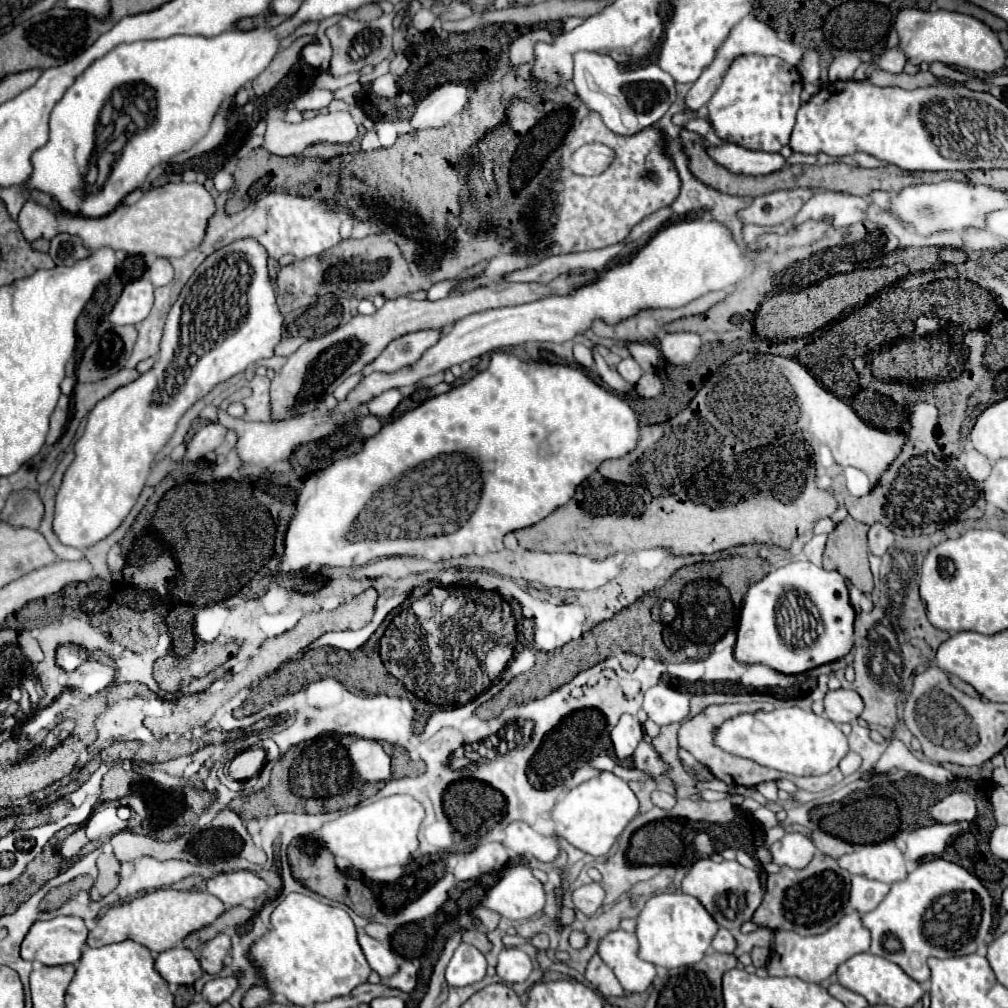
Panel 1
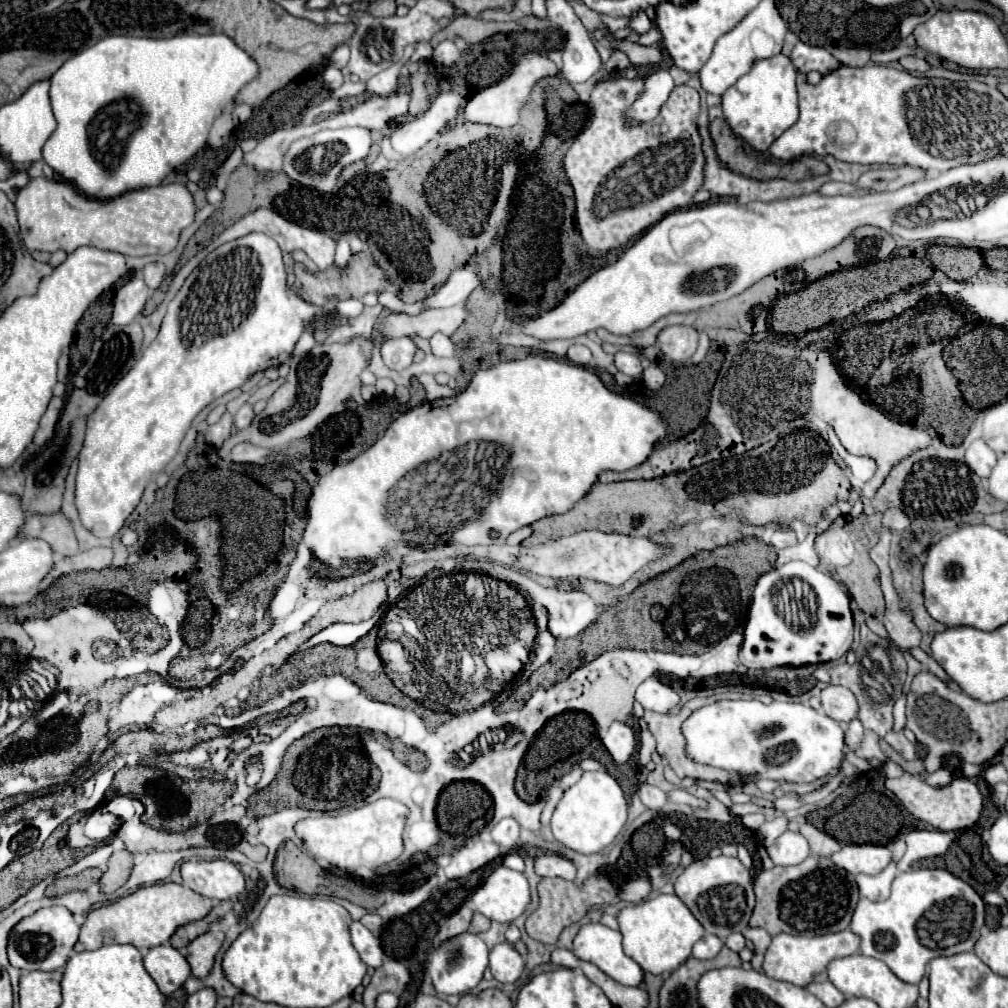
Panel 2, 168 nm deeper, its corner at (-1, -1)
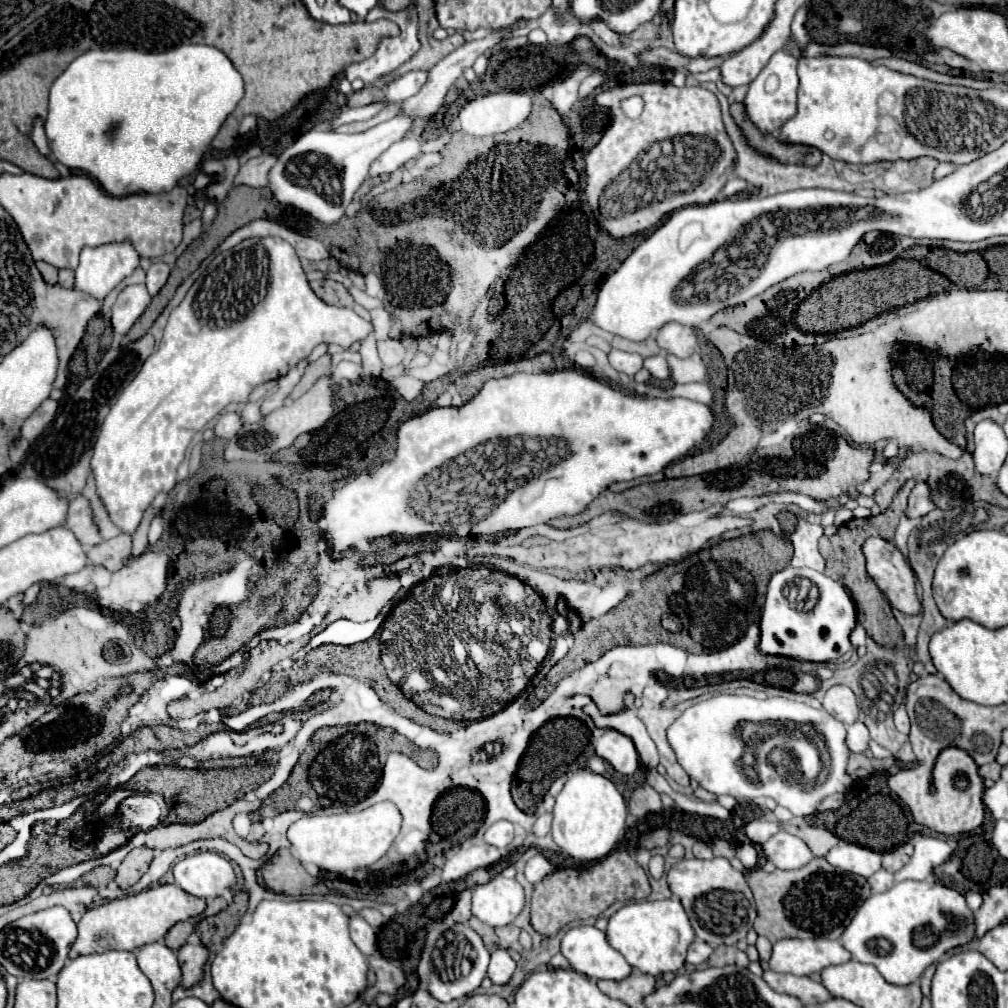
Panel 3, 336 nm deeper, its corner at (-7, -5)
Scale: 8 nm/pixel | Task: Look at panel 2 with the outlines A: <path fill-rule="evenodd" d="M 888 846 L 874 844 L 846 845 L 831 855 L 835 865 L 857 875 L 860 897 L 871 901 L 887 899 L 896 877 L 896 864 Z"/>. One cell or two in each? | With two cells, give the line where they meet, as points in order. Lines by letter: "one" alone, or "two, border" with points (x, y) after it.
A: two, border (894, 863), (888, 864), (881, 871), (874, 874), (859, 873), (857, 875)

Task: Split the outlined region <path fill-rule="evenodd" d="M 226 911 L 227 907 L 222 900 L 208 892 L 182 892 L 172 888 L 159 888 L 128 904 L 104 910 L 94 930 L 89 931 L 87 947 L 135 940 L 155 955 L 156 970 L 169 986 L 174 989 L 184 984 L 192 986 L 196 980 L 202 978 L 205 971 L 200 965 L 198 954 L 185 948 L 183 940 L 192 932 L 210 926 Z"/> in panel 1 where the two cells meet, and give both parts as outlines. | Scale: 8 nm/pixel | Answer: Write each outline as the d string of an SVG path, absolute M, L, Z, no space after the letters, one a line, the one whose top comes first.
M159 888L128 904L104 910L94 930L89 931L87 947L107 946L130 939L157 955L183 944L183 940L192 932L210 926L226 911L227 907L222 900L208 892L182 892L172 888Z
M183 944L155 955L155 967L160 976L174 989L184 984L194 985L205 973L198 954L185 948Z

